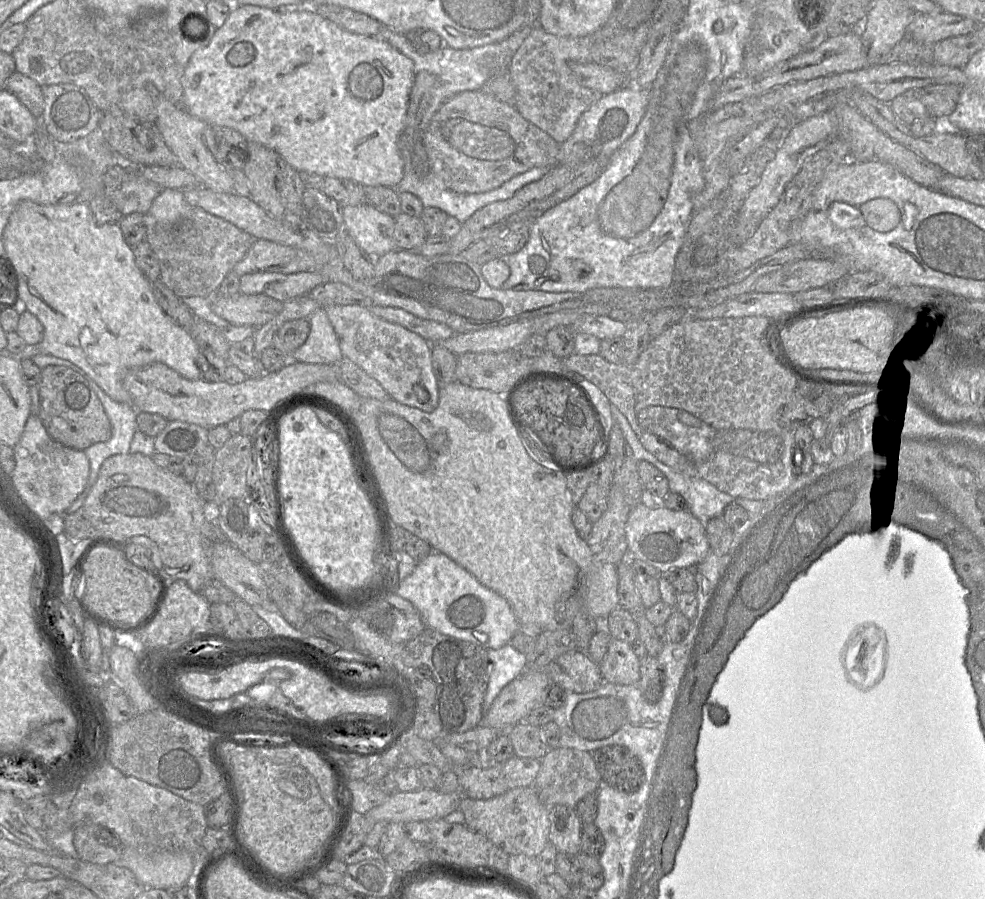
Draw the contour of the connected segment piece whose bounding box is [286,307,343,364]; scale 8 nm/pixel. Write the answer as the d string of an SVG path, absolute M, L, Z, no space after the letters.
M325 308L317 309L306 319L310 324L310 332L306 341L286 357L302 363L338 364L343 354Z

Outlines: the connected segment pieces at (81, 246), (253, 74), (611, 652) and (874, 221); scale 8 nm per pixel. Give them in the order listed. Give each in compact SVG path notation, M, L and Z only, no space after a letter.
M24 200L11 213L2 234L2 241L5 255L15 270L18 299L25 304L26 310L36 316L44 327L42 341L34 345L26 345L21 353L12 355L14 359L20 361L22 359L32 359L38 354L48 354L68 360L85 371L114 401L127 405L133 404L130 394L123 386L123 378L131 368L139 368L160 362L188 380L201 379L201 372L196 366L196 359L201 351L199 346L192 338L188 329L174 323L158 305L152 291L151 282L137 267L134 260L133 248L126 243L119 224L98 224L87 203L41 205L30 200Z
M231 5L230 14L218 28L208 46L197 50L185 69L182 85L182 107L192 116L211 126L229 127L240 132L247 141L262 144L279 153L297 172L348 179L361 186L396 186L404 176L404 160L399 138L404 132L409 95L414 83L414 64L385 40L342 29L315 10L304 8L270 9L256 5Z
M611 640L599 667L604 681L613 684L634 685L640 679L640 659L631 644L621 640Z
M886 198L870 200L860 208L866 223L875 231L889 232L900 222L897 205Z

